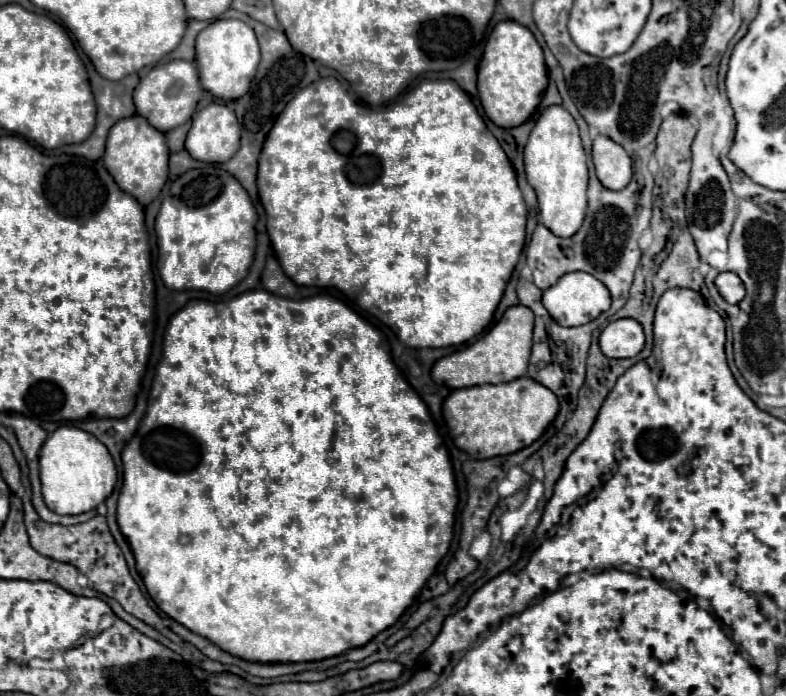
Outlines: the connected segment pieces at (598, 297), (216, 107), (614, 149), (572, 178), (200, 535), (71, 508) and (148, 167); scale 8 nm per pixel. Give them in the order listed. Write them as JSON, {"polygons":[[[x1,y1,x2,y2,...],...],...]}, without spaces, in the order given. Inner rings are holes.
{"polygons":[[[569,272,559,278,557,284,551,288,543,290,543,306,549,312,549,316,559,324,559,326,583,326,591,320,595,320,601,312,609,310,611,306,611,296,607,288,595,280,587,272]],[[209,104,195,112,185,138,191,158,211,164,227,162,239,148,239,120,225,104]],[[607,136,593,140,593,164,599,182,609,190,623,190,631,180,629,154]],[[549,106,541,112,525,146,527,182,537,194,539,222,555,236,569,238,579,230,587,208,587,156,581,146,579,128,563,106]],[[249,290,245,294,239,294,231,300,221,300,221,302,211,302,211,300,191,300,187,302,185,308,181,308,169,322,165,340,163,340,163,360,157,366,153,384,151,384,151,396,147,402,147,412,137,428,137,434,133,440,125,446,123,450,123,488,117,502,116,519,123,536,127,538,133,556,137,560,137,572,141,574,145,588,149,596,155,600,155,604,173,620,189,628,191,632,205,636,213,644,217,644,221,650,229,652,231,656,251,660,251,662,313,662,313,660,323,660,331,656,339,656,345,650,365,646,373,636,383,632,389,626,397,622,397,618,405,612,405,608,414,602,416,596,419,596,429,576,435,572,437,564,441,558,447,554,451,538,453,538,453,518,455,518,455,508,457,508,457,488,455,488,455,478,453,470,445,452,445,446,441,442,441,436,437,434,437,428,431,420,431,414,425,406,425,402,417,396,417,392,409,386,409,382,399,374,395,368,391,356,389,356,389,342,387,338,373,328,369,322,365,322,359,314,355,314,347,304,343,304,337,298,325,296,313,296,309,300,289,300,275,296,267,290],[311,396,315,396,315,480,311,480]],[[75,426,57,428,43,444,41,456,43,500,55,514,83,514,105,502,117,484,117,468,107,448,89,432]],[[135,114,129,118,119,120,107,136,103,164,107,172,113,176,117,186,131,194,139,204,147,206,151,200,155,200,167,182,167,160,169,160,169,148,165,144,165,134,151,128,143,116]]]}

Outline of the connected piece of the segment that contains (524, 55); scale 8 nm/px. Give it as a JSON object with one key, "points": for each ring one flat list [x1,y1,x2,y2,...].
{"points":[[505,20,493,28,479,62,477,88,481,106,495,126,515,128,527,122,547,88,547,66,539,42,525,26]]}

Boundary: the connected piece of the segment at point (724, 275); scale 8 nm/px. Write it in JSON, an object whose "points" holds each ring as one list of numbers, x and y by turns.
{"points":[[721,272,715,278,715,286,719,290,719,294,729,302,729,304,737,304,743,300,745,296,745,286,741,282,741,278,735,272]]}

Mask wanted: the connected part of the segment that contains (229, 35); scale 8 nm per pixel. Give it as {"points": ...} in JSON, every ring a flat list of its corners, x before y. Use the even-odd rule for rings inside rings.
{"points":[[215,20,205,30,199,32,195,50,199,80,209,94,221,100,237,100,247,92,259,64,259,44,249,24,241,20]]}

